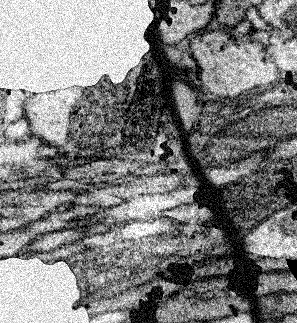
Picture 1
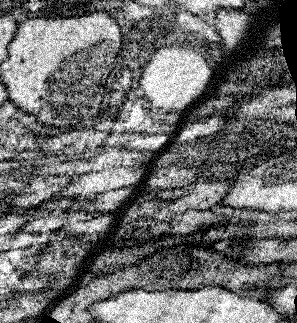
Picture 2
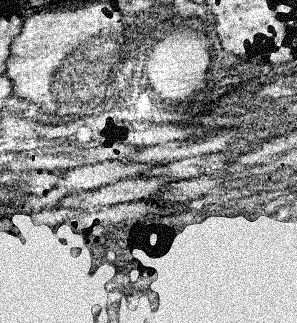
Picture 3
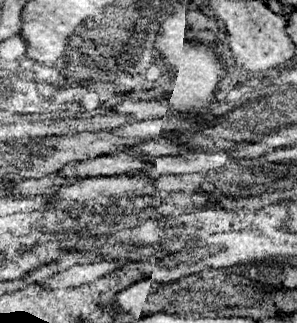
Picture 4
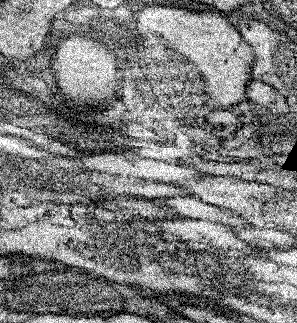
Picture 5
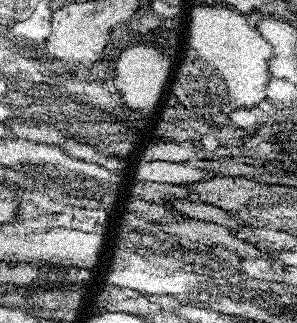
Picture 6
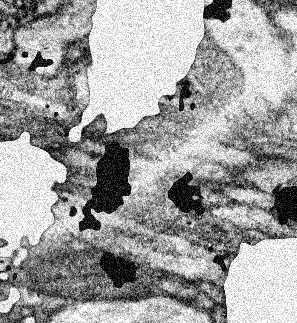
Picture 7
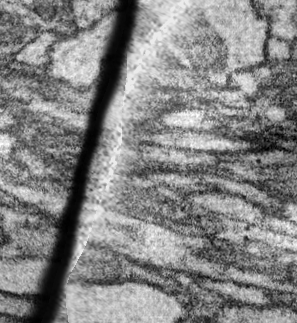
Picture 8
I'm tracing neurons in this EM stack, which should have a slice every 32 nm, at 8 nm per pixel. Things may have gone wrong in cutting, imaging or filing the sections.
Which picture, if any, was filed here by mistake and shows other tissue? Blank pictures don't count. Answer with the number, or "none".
none

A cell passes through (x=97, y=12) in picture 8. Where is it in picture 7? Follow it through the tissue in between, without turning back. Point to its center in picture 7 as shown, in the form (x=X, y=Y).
(x=49, y=0)

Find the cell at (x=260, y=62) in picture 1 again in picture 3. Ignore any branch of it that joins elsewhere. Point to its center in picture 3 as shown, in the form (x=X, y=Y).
(x=246, y=23)

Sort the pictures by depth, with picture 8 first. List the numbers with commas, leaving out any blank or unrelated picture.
8, 7, 6, 5, 4, 3, 2, 1

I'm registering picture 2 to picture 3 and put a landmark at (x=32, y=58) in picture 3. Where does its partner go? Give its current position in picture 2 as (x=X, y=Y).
(x=30, y=61)

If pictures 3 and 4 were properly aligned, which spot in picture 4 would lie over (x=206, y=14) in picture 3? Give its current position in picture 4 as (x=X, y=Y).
(x=219, y=30)

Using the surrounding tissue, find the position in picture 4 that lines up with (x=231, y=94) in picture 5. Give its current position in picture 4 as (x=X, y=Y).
(x=44, y=49)

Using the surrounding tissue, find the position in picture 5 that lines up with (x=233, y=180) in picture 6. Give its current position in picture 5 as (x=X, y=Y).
(x=242, y=181)

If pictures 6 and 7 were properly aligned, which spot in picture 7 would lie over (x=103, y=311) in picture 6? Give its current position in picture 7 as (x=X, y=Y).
(x=148, y=295)

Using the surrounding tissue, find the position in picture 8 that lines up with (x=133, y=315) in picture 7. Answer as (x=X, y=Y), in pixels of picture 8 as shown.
(x=102, y=300)

